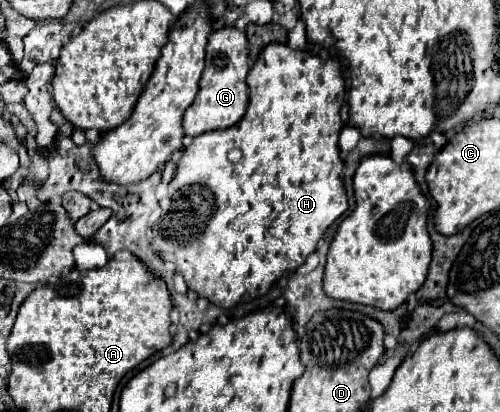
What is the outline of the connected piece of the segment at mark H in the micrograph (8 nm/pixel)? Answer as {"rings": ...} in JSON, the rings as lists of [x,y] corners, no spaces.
{"rings":[[[272,42],[262,50],[248,74],[250,102],[244,118],[232,128],[196,136],[182,152],[178,170],[168,184],[168,194],[160,200],[166,216],[156,224],[152,250],[164,262],[172,262],[188,288],[200,298],[220,308],[232,308],[240,300],[263,298],[284,274],[306,262],[328,226],[346,212],[348,200],[340,180],[344,164],[338,150],[344,92],[340,62],[324,62],[306,50],[292,50],[286,44]]]}

